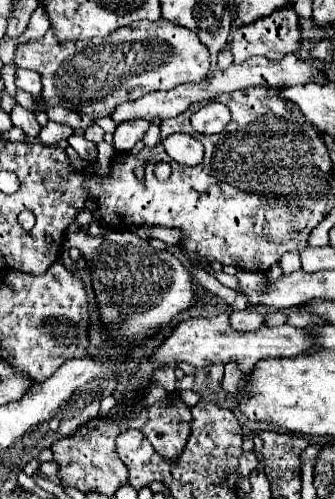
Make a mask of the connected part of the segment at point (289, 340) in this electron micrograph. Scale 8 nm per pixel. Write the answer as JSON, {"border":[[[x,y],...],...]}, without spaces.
{"border":[[[222,312],[212,318],[192,318],[186,322],[180,322],[176,330],[172,332],[170,338],[156,350],[152,360],[142,360],[140,370],[134,376],[134,382],[142,388],[148,386],[150,376],[156,368],[164,364],[192,364],[194,368],[206,368],[210,364],[222,362],[236,362],[242,372],[242,380],[246,382],[256,366],[256,362],[266,360],[266,358],[282,358],[282,356],[298,356],[302,352],[314,352],[318,344],[312,340],[310,332],[306,328],[294,328],[294,326],[266,326],[260,328],[258,332],[238,332],[230,328],[230,314]]]}

